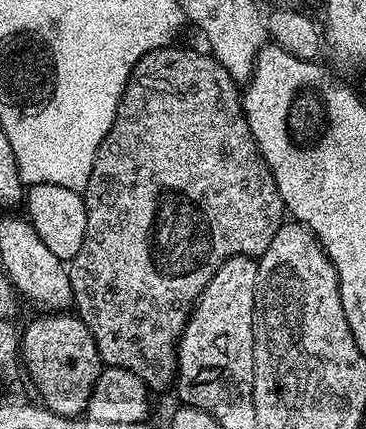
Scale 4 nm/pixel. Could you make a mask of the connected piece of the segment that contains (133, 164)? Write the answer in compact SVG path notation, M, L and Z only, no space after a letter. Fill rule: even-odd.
M172 44L149 52L141 56L141 60L133 68L131 79L119 98L117 116L105 140L101 140L101 148L93 160L93 172L89 176L85 191L85 240L81 240L81 252L77 252L77 256L73 256L67 266L74 309L77 311L77 317L89 328L97 344L100 363L103 366L116 366L133 372L133 376L140 378L151 392L167 389L170 391L174 387L179 359L179 338L183 335L185 324L191 319L196 300L202 296L209 280L213 280L217 268L221 268L221 264L225 264L225 260L233 256L249 256L256 260L262 258L269 244L273 244L273 236L277 236L279 227L285 221L281 192L277 192L273 172L269 164L265 164L259 145L253 140L253 132L249 132L247 117L243 115L240 87L210 53L198 54L195 50L178 50L177 47L178 45Z

